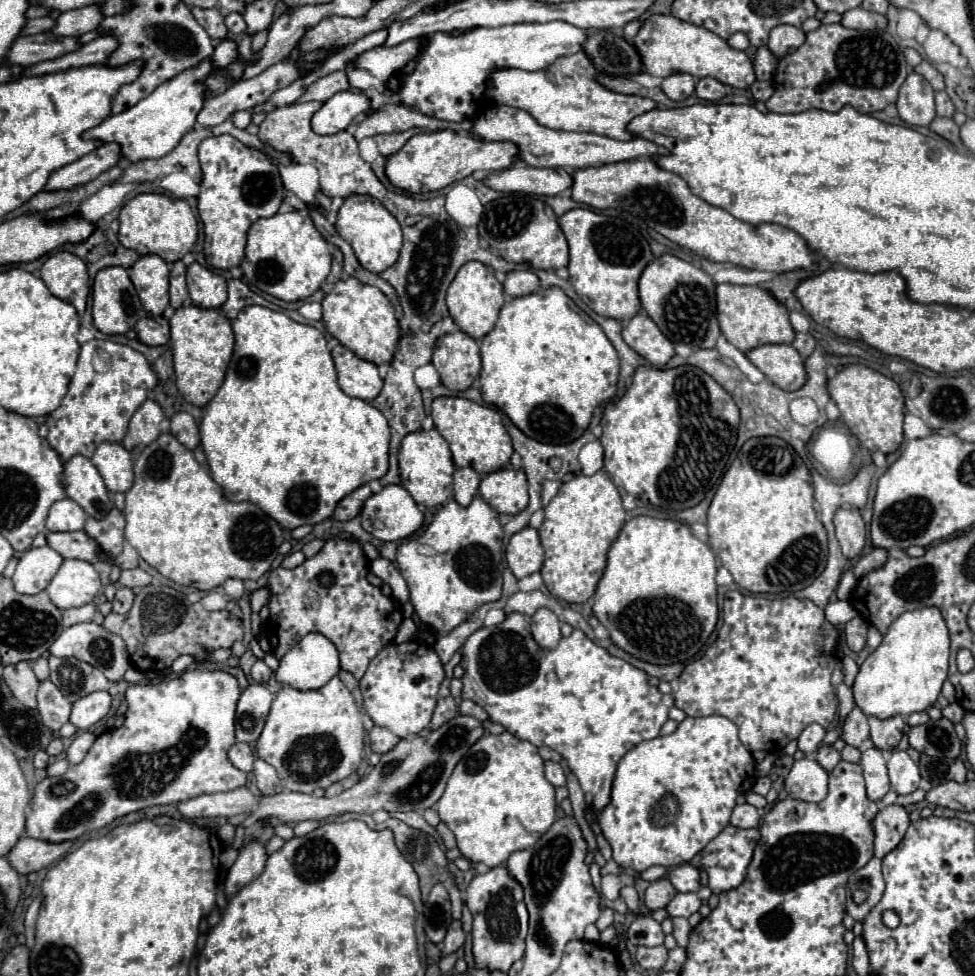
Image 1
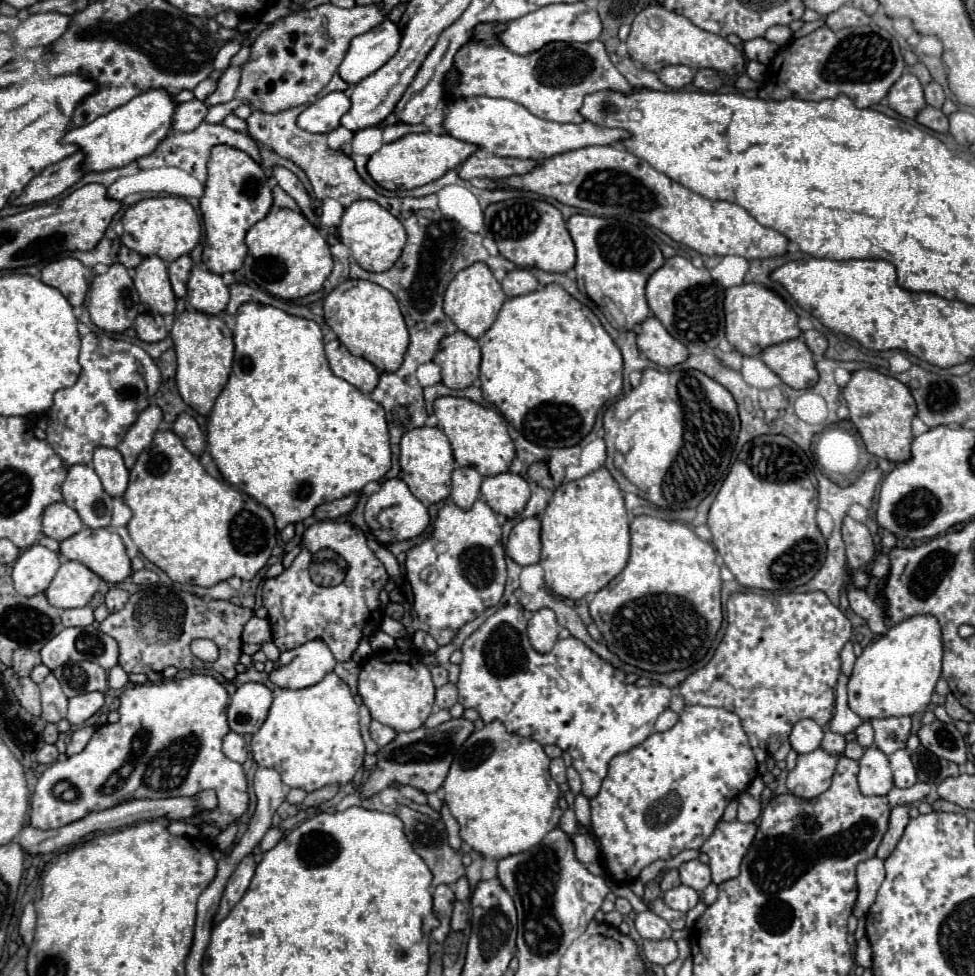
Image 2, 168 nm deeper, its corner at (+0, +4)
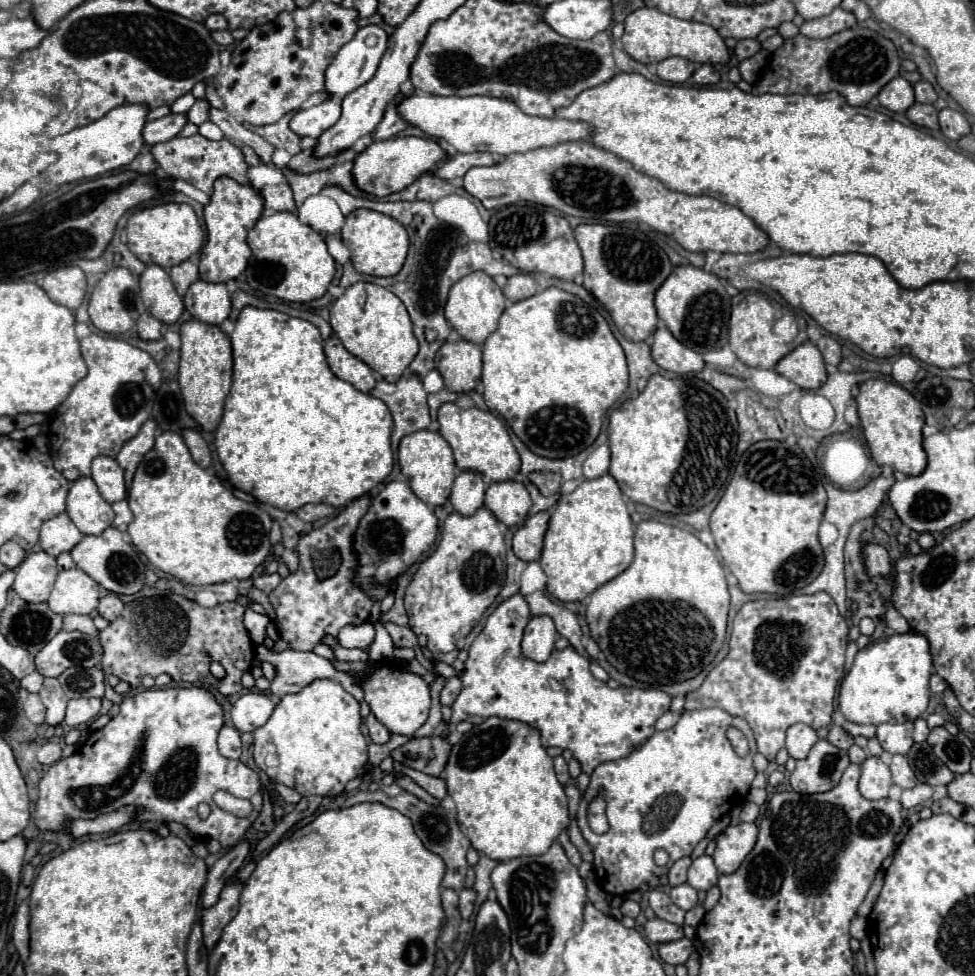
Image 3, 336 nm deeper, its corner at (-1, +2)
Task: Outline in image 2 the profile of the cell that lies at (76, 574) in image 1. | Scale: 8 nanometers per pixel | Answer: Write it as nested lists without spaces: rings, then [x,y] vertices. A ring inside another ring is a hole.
[[[63,561],[49,589],[45,591],[49,603],[57,609],[83,607],[97,593],[101,577],[79,561]]]

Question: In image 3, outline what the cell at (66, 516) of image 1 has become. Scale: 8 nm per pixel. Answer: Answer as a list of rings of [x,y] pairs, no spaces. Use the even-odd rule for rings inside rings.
[[[60,513],[52,519],[48,519],[40,529],[40,547],[42,551],[50,553],[52,557],[58,557],[64,551],[72,551],[74,545],[84,535],[80,529],[70,521],[66,513]]]

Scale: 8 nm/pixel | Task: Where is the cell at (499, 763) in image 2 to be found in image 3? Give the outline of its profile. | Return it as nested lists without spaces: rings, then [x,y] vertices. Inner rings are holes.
[[[490,717],[484,723],[472,727],[456,745],[452,745],[448,765],[444,769],[444,779],[448,793],[456,803],[457,820],[462,831],[478,853],[494,861],[508,861],[524,855],[542,855],[570,825],[564,787],[554,775],[552,757],[542,747],[538,729],[522,721]]]

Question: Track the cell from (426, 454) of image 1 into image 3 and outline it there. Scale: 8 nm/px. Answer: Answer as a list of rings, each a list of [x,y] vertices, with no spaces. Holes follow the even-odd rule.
[[[424,429],[424,431],[416,431],[416,433],[402,437],[400,447],[398,447],[398,463],[400,463],[402,475],[408,479],[418,499],[428,503],[430,507],[444,505],[444,501],[450,497],[450,489],[452,489],[458,469],[454,463],[452,449],[440,433]]]

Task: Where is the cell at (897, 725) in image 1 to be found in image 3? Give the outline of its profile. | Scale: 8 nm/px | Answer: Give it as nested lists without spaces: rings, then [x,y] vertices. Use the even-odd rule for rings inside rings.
[[[882,723],[878,725],[878,733],[876,739],[880,741],[880,745],[884,747],[884,751],[888,753],[900,753],[906,755],[912,747],[912,731],[914,731],[914,723]]]

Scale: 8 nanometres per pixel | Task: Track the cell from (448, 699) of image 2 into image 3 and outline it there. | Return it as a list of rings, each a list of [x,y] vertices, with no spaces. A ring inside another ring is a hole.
[[[450,677],[450,679],[446,681],[442,693],[440,693],[440,703],[442,703],[442,705],[452,705],[452,703],[456,701],[456,697],[458,697],[460,691],[462,691],[462,681],[460,681],[460,677]]]

